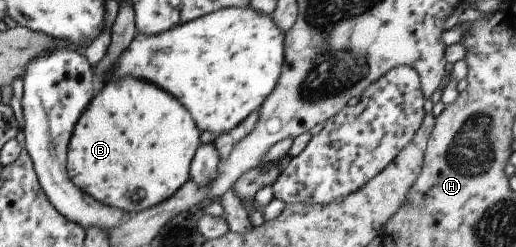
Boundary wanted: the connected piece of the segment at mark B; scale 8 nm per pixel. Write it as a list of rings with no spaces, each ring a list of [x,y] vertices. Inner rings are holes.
[[[131,76],[115,78],[98,86],[75,123],[66,149],[66,170],[73,185],[95,201],[128,214],[143,211],[171,197],[190,179],[190,161],[200,144],[200,132],[190,113],[165,90]]]

